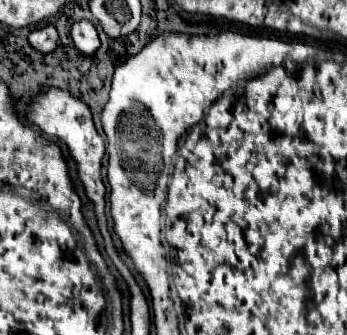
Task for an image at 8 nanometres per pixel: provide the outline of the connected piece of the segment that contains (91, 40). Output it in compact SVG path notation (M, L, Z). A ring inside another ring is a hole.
M79 20L73 24L71 28L71 38L77 46L77 50L81 54L89 54L89 52L95 52L99 46L101 46L101 40L99 40L99 34L95 30L95 26L89 22L89 20Z

